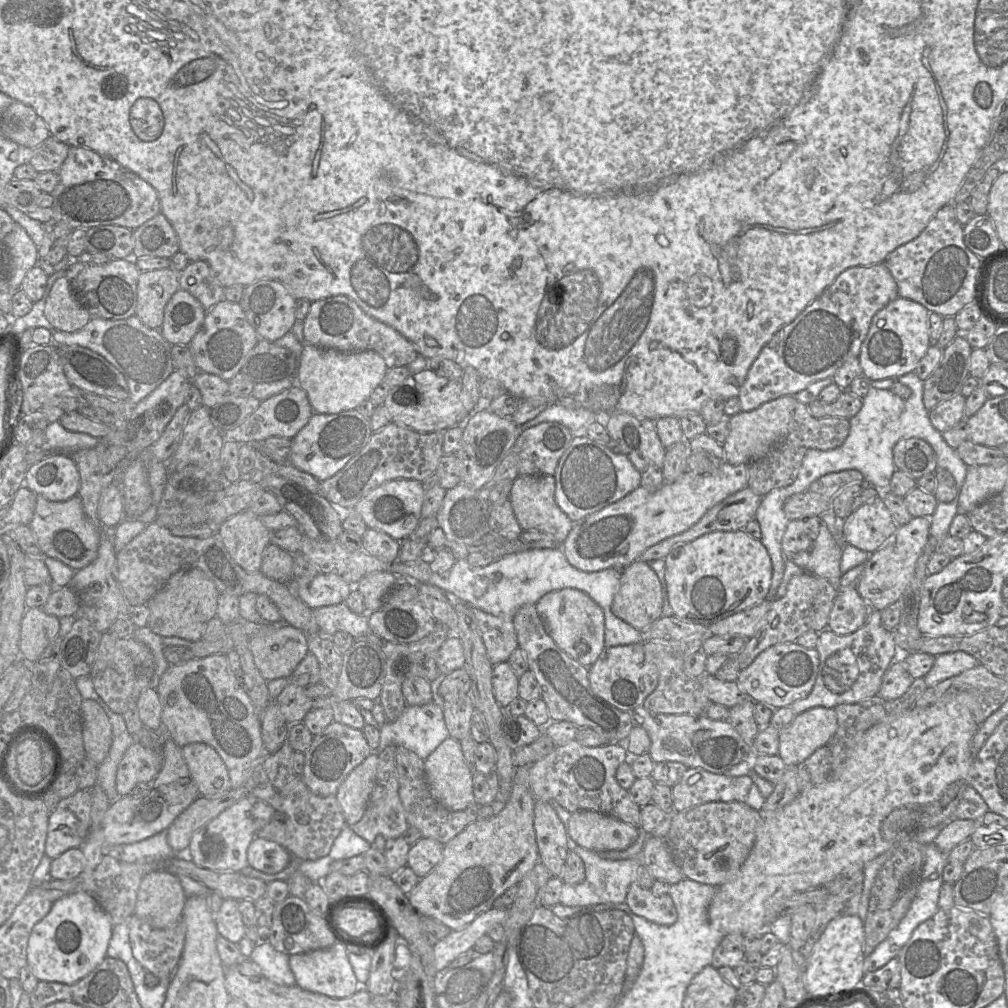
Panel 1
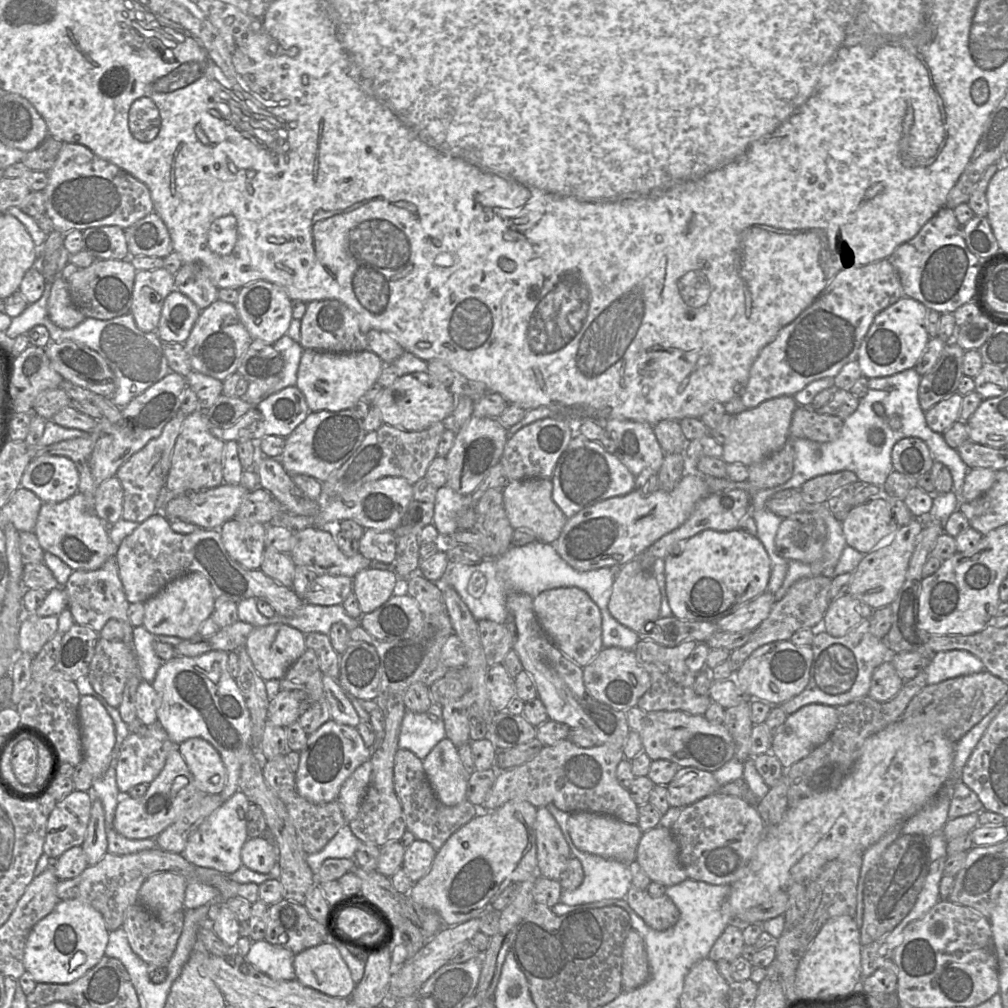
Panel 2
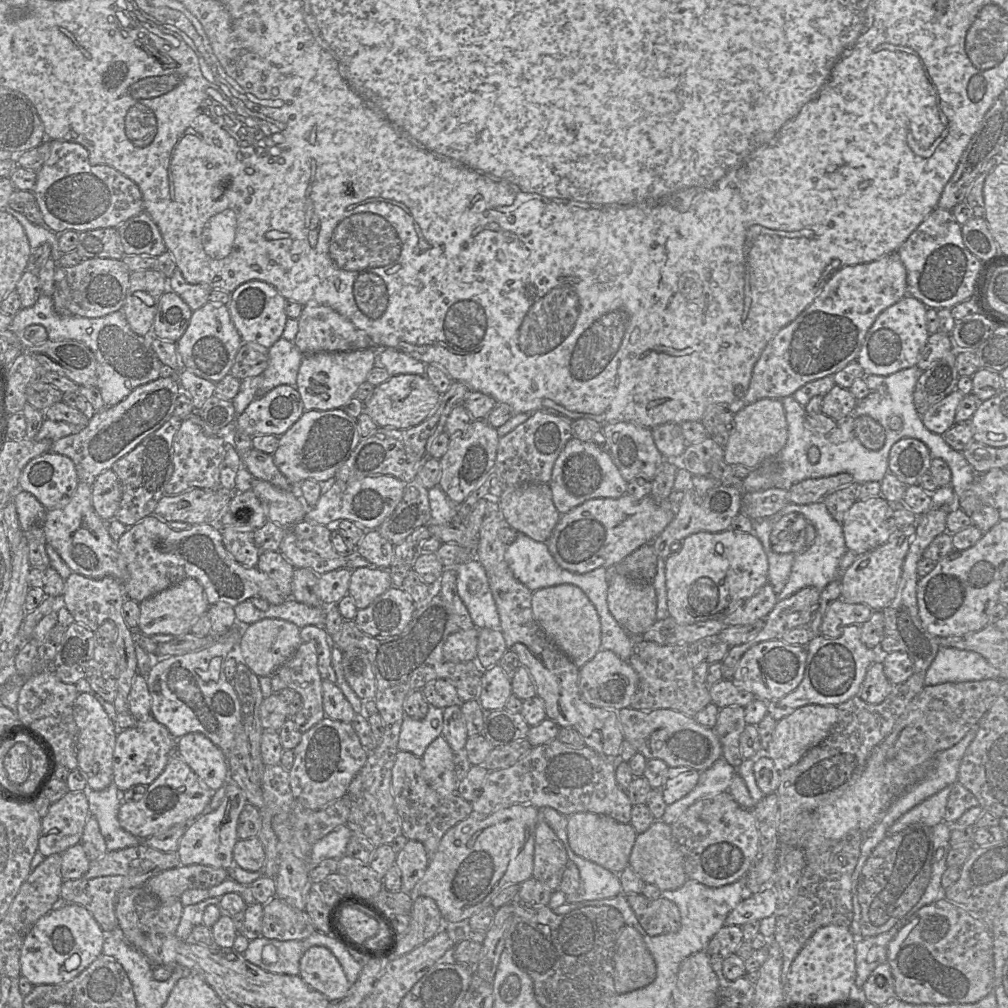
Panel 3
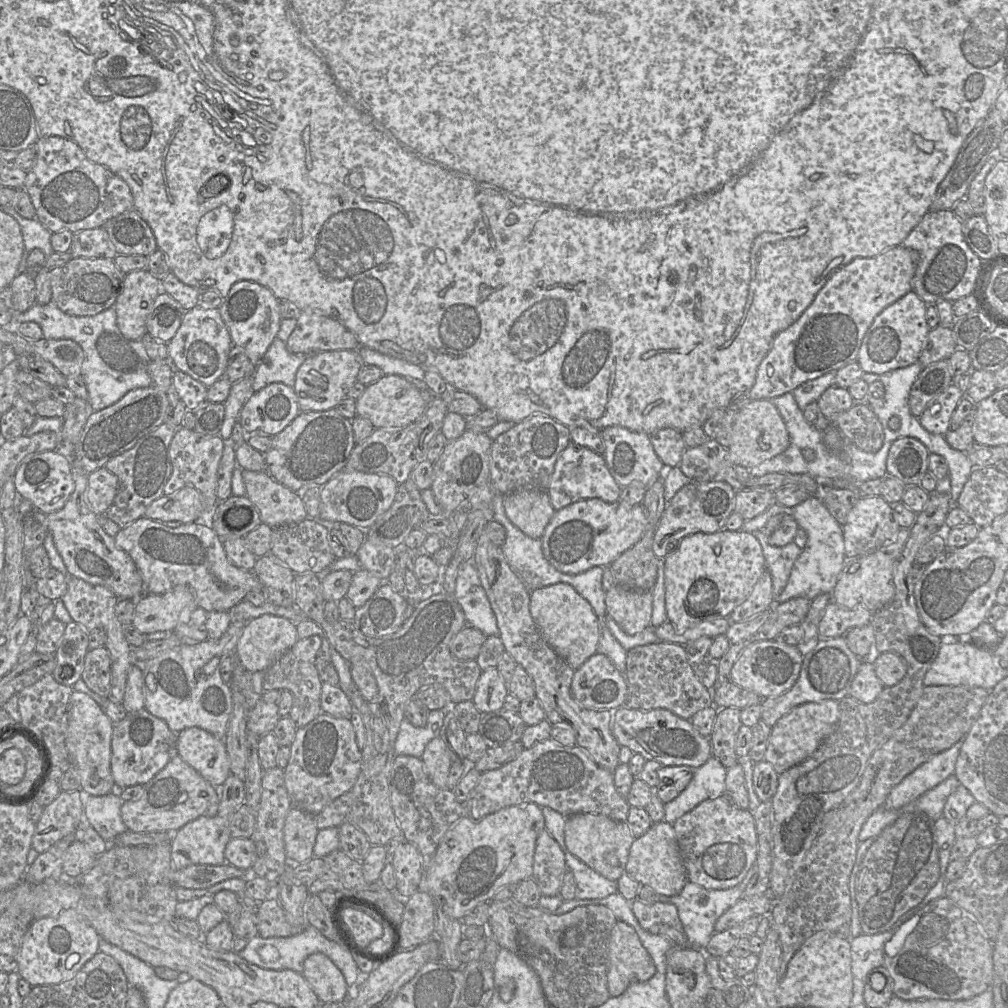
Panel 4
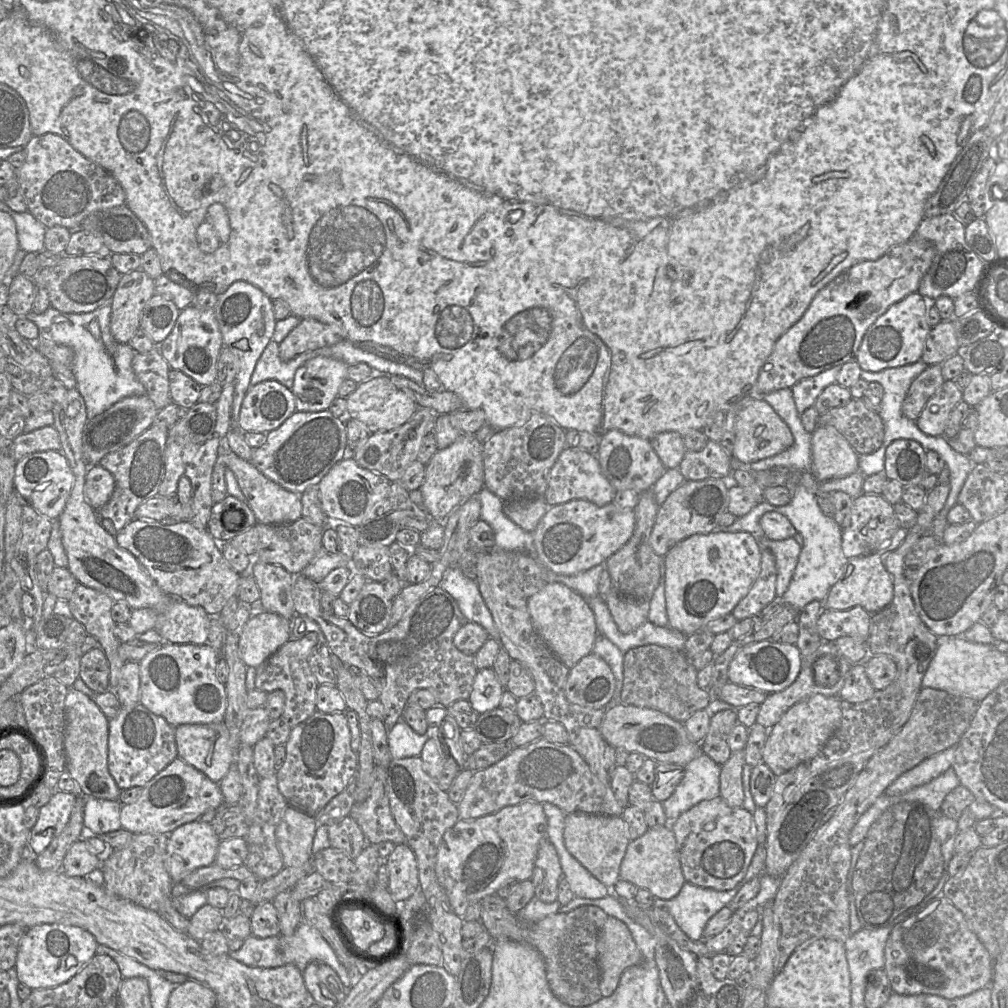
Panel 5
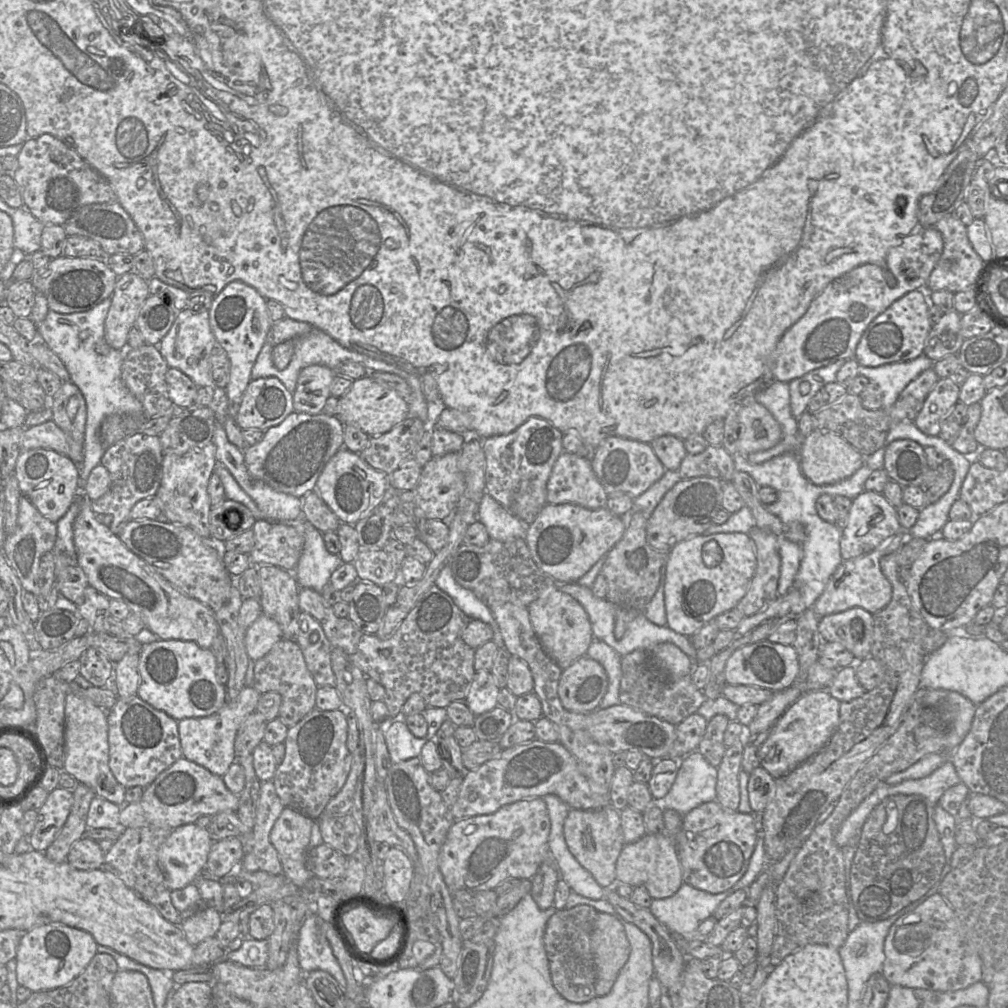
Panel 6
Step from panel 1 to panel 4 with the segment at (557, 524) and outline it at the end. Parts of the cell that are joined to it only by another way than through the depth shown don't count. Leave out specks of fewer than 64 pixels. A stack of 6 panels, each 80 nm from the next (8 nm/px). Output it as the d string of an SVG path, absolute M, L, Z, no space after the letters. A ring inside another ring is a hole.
M521 489L503 495L508 519L527 536L541 538L555 513L548 491Z

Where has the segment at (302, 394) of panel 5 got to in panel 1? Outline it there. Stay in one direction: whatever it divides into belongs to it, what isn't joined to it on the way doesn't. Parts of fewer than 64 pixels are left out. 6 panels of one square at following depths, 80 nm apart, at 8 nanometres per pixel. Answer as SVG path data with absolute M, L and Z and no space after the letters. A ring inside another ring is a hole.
M304 344L298 368L298 382L306 391L314 412L338 414L354 410L369 399L372 391L384 380L387 369L383 357L373 350L343 352Z

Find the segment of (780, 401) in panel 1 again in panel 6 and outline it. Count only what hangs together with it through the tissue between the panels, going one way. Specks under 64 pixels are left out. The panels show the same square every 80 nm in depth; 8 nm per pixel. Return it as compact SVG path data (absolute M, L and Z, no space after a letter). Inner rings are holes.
M755 402L739 412L740 441L738 453L747 457L776 446L782 439L782 428L770 411Z

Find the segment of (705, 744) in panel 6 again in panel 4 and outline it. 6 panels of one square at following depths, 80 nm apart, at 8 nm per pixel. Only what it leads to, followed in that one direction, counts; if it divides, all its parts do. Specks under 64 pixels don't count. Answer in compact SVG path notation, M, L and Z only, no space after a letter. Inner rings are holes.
M737 707L719 708L709 736L712 756L726 768L739 762L735 752L735 740L742 725L741 710Z

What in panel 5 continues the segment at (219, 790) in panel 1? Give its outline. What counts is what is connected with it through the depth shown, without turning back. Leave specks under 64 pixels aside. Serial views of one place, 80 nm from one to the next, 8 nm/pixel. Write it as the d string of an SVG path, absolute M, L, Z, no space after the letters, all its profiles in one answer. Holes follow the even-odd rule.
M224 723L181 724L175 727L178 757L204 773L212 781L219 783L235 765L235 751L229 744L230 734Z

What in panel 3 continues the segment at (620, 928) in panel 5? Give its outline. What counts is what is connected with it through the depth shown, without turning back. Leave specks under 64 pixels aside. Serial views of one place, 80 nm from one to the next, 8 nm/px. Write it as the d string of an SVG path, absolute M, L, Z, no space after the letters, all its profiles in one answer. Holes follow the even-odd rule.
M625 925L618 936L614 955L614 987L616 993L624 994L643 988L653 982L655 976L655 962L642 936L635 928Z

